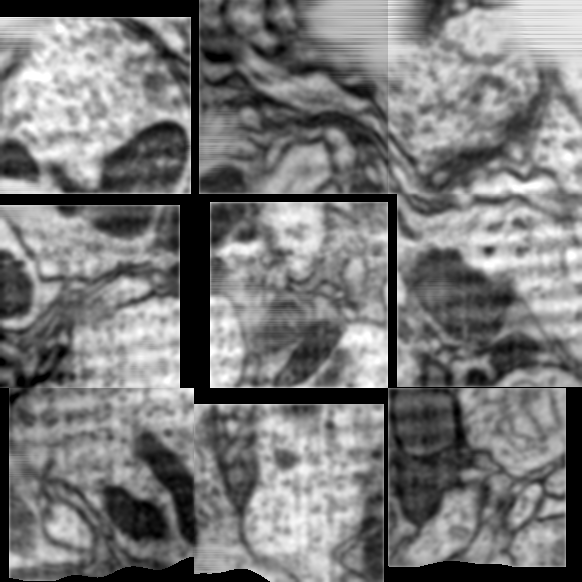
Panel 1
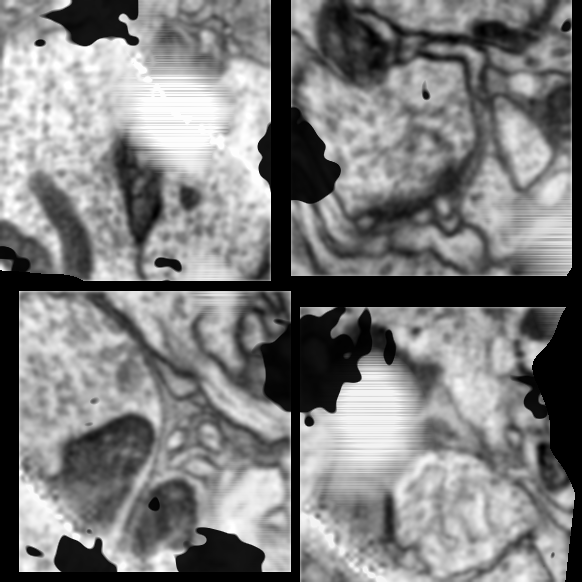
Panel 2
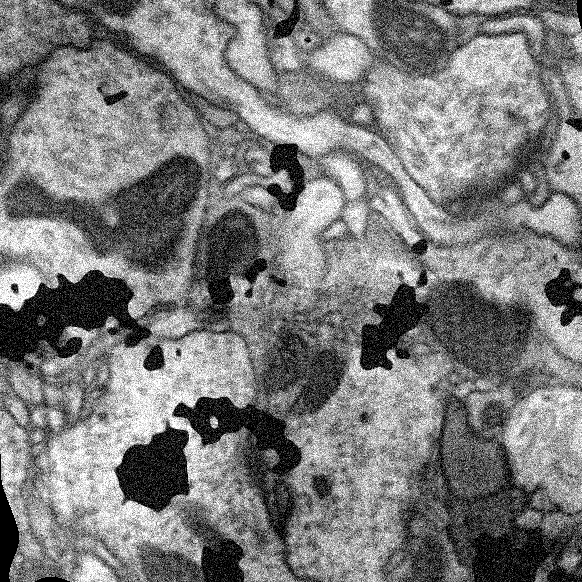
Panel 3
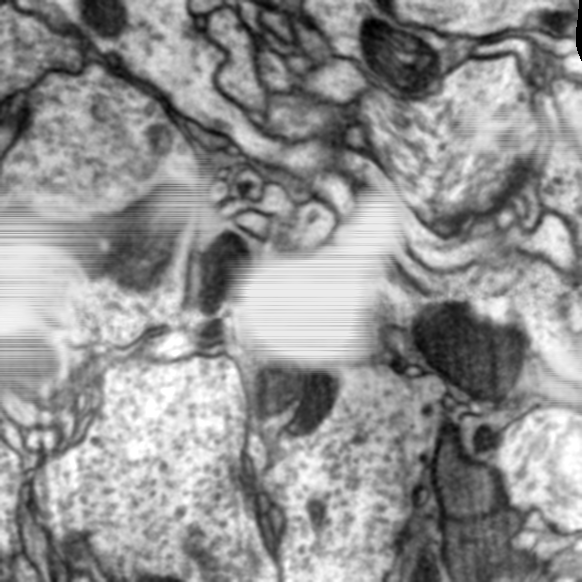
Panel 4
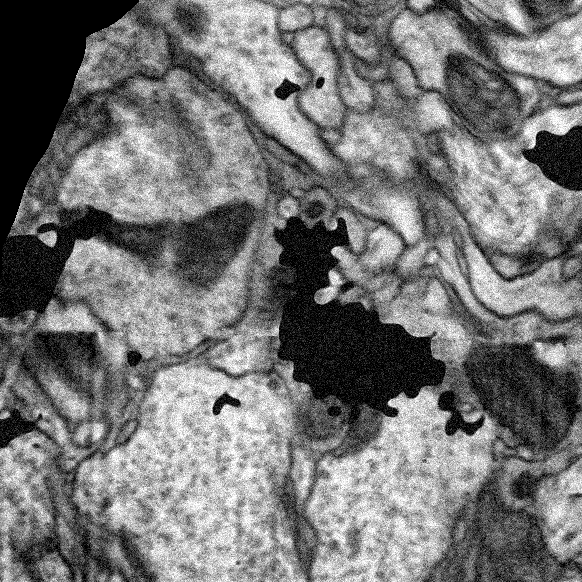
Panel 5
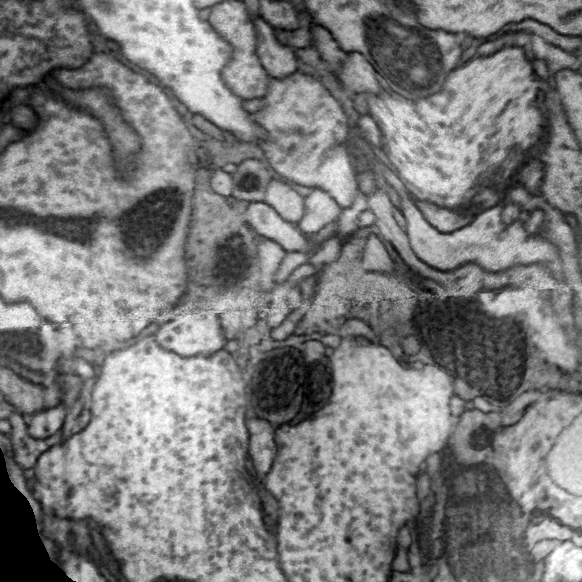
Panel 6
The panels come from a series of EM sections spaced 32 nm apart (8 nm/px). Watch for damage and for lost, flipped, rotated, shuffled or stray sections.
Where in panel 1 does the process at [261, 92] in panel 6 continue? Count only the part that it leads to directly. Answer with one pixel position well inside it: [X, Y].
[245, 14]

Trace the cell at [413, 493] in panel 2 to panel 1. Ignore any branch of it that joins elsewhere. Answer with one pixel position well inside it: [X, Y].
[493, 419]

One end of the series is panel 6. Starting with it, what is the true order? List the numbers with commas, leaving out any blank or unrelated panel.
6, 5, 4, 3, 2, 1

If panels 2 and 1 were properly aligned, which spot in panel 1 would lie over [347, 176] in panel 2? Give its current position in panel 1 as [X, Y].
[416, 134]

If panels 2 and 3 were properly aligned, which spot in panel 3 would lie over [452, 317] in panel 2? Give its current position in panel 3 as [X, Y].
[532, 258]

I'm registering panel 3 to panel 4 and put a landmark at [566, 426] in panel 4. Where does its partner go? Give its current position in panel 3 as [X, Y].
[572, 404]

